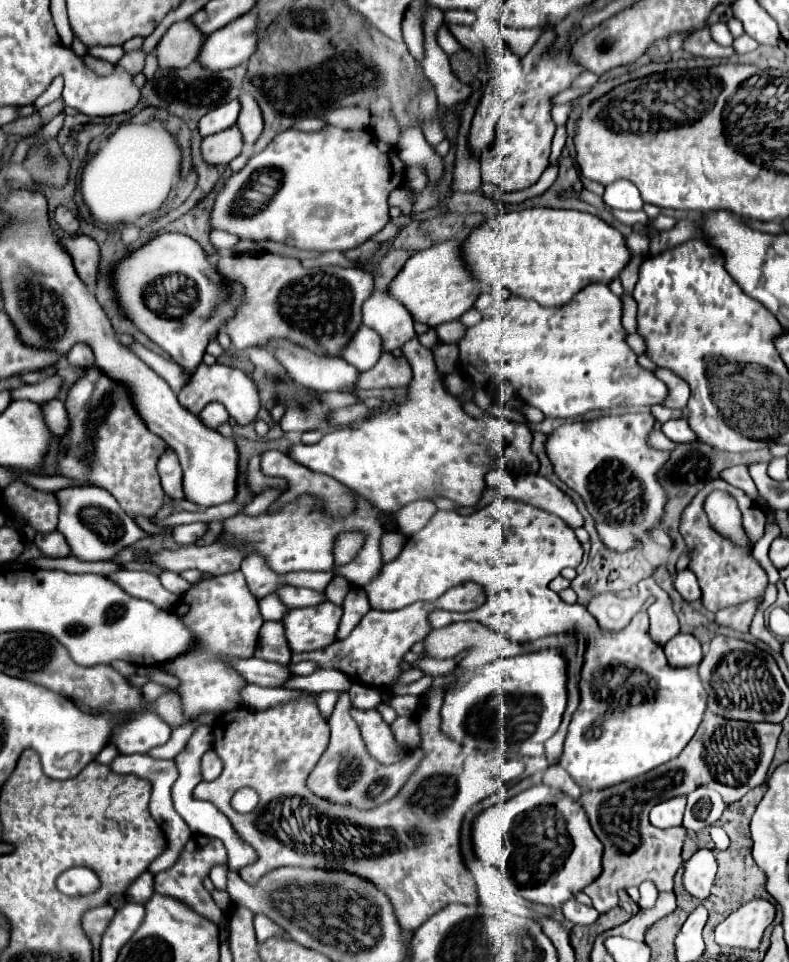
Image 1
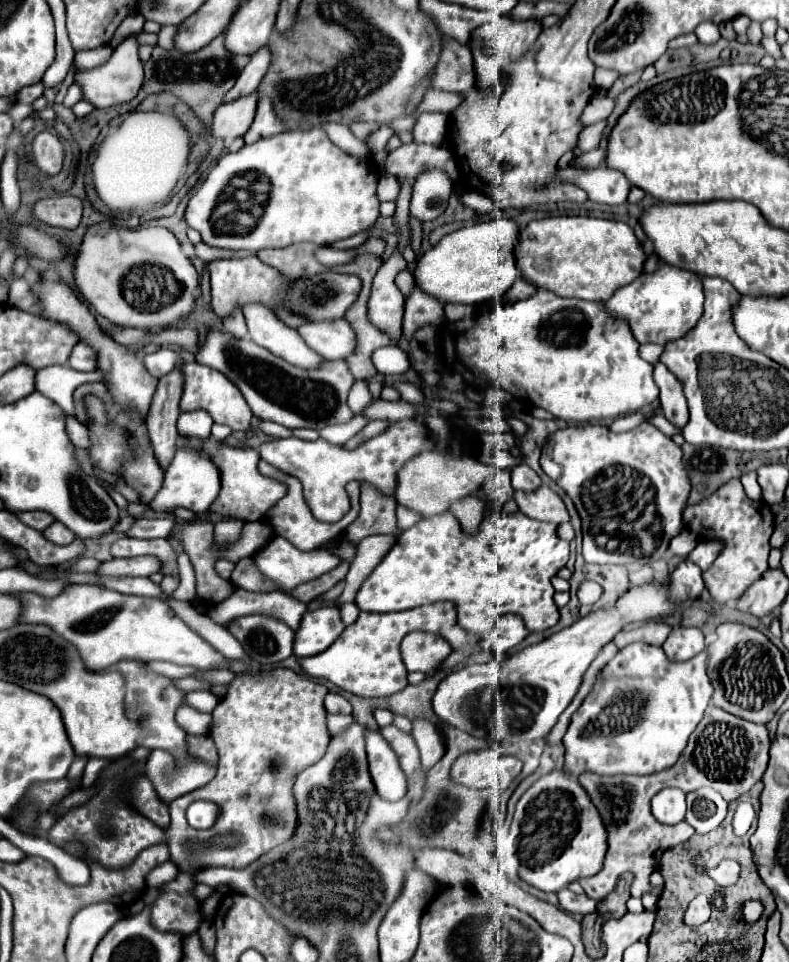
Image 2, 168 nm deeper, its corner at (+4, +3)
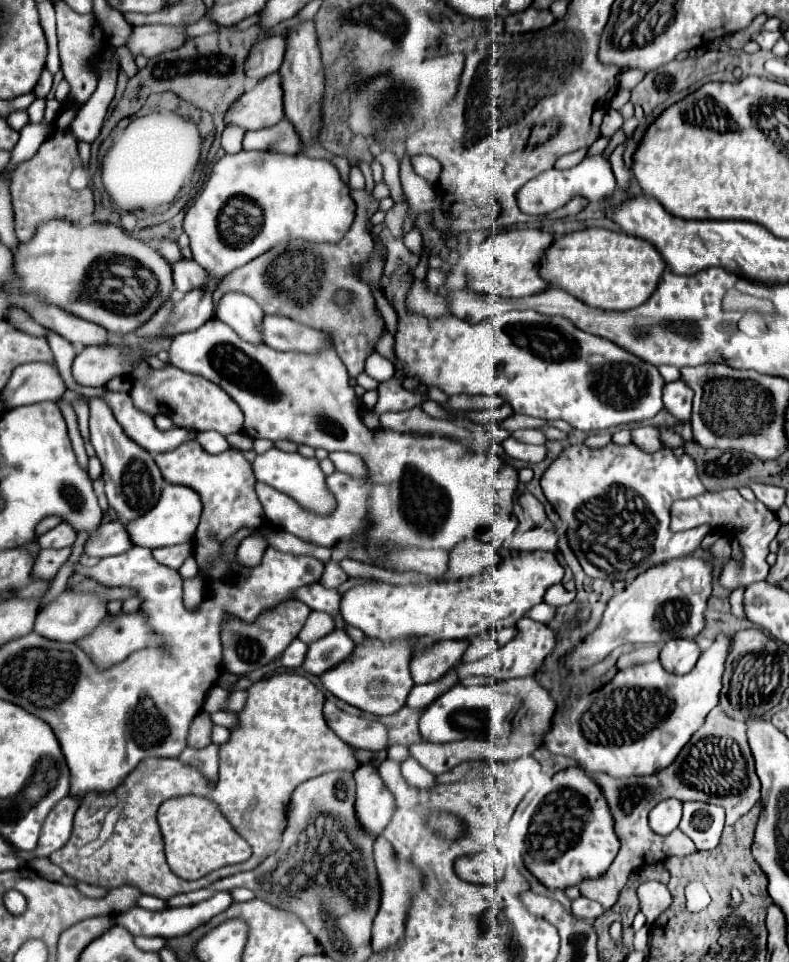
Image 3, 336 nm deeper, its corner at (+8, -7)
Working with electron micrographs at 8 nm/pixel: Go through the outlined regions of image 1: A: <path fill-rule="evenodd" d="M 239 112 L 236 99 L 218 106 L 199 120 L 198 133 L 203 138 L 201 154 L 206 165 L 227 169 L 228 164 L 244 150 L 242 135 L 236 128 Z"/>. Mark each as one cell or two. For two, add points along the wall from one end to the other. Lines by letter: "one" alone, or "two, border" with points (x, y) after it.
A: two, border (235, 125), (226, 127), (203, 138)

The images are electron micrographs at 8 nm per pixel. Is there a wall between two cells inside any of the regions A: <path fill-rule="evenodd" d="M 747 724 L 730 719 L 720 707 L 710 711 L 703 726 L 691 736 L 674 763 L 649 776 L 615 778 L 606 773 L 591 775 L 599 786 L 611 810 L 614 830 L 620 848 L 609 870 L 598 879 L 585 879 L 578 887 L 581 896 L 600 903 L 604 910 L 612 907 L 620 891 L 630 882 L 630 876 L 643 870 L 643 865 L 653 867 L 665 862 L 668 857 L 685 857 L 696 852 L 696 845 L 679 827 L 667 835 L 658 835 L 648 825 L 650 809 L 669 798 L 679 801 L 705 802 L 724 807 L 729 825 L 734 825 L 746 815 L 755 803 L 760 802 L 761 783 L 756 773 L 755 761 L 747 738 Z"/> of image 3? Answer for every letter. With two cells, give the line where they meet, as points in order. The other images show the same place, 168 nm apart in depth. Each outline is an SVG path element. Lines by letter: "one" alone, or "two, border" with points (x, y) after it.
A: one

